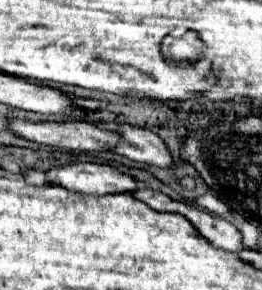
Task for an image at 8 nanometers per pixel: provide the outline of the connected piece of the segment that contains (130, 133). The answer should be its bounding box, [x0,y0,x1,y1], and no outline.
[98,123,174,169]

